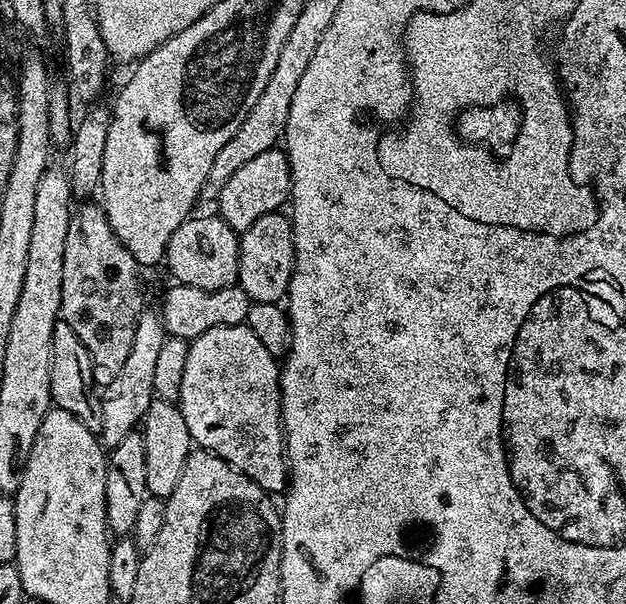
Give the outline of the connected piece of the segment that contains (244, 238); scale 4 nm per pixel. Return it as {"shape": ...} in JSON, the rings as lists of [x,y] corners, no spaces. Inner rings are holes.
{"shape":[[[280,211],[258,217],[258,221],[240,235],[238,286],[248,294],[252,303],[279,304],[287,296],[295,256],[291,218]]]}

